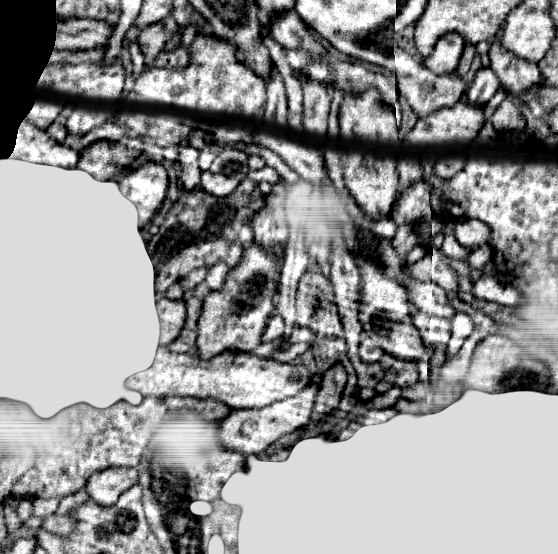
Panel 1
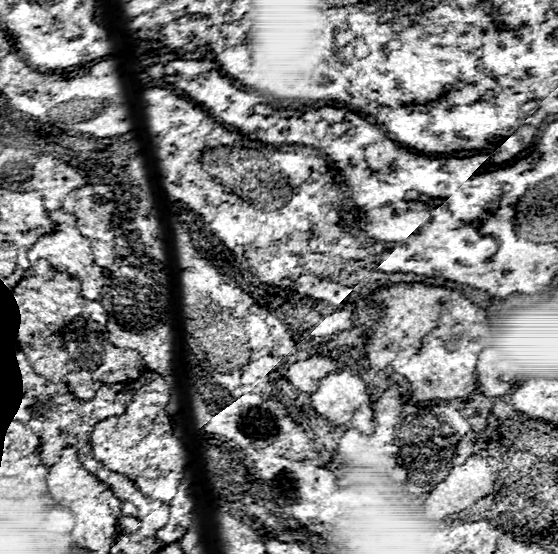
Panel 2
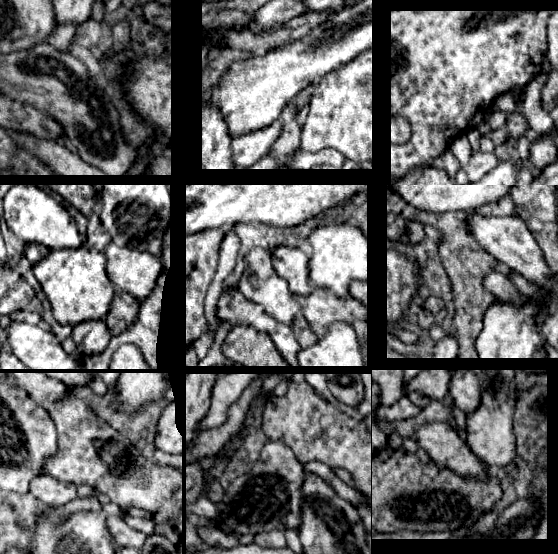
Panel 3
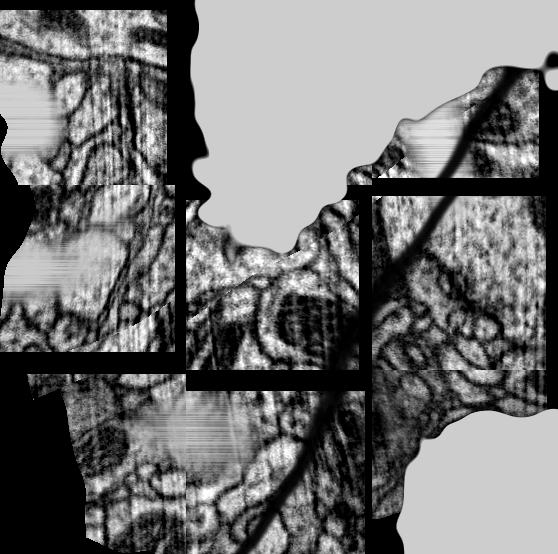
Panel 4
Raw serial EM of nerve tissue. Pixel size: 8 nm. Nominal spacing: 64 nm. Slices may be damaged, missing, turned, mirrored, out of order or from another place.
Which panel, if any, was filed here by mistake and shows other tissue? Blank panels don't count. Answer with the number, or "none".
2

